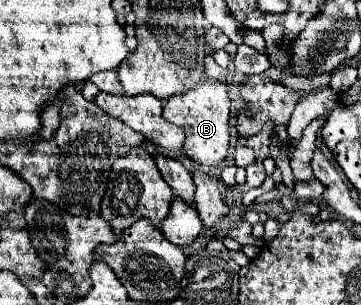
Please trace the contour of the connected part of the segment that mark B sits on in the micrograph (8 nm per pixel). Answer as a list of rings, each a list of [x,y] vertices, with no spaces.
[[[208,78],[200,80],[194,90],[184,94],[172,96],[164,104],[164,118],[172,124],[178,124],[186,132],[182,154],[198,164],[206,164],[210,168],[218,166],[222,160],[228,158],[230,146],[230,98],[228,98],[228,84],[212,82]]]

